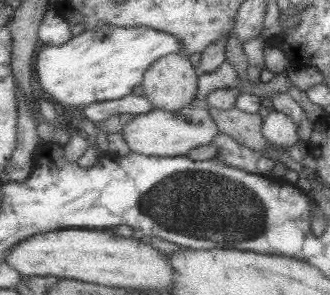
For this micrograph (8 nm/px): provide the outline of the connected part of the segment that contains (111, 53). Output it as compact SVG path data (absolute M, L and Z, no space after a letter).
M101 25L82 31L61 46L44 45L37 52L35 74L41 91L59 110L63 107L84 108L130 94L142 81L145 70L165 54L181 54L177 39L165 32L147 27Z

